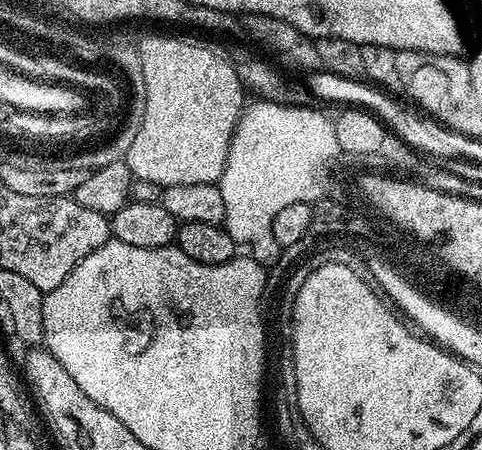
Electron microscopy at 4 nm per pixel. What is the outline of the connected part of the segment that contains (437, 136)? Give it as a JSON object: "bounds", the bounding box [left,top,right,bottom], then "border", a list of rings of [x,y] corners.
{"bounds":[306,71,465,159],"border":[[[319,71],[316,72],[316,79],[307,78],[306,87],[324,101],[346,102],[344,103],[346,105],[366,108],[369,112],[376,115],[382,123],[386,124],[394,135],[416,151],[421,151],[422,149],[426,153],[440,157],[449,157],[450,159],[465,158],[464,151],[458,151],[456,147],[450,147],[450,143],[456,143],[456,141],[452,141],[453,132],[450,132],[437,122],[431,121],[421,114],[418,114],[418,116],[414,112],[408,111],[398,102],[390,99],[392,97],[389,94],[386,94],[383,90],[375,86],[366,84],[361,80],[348,79],[334,73]]]}

